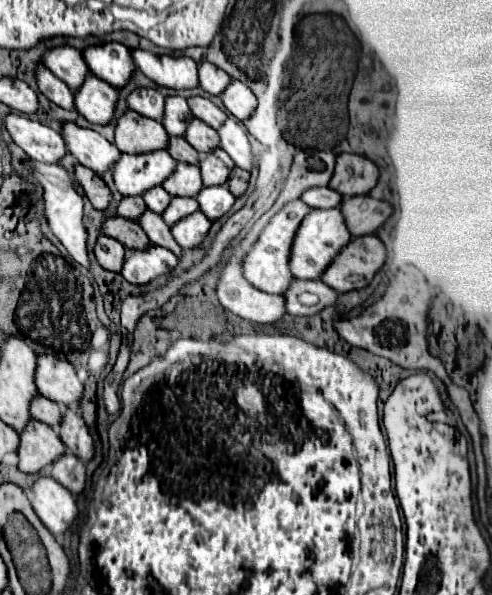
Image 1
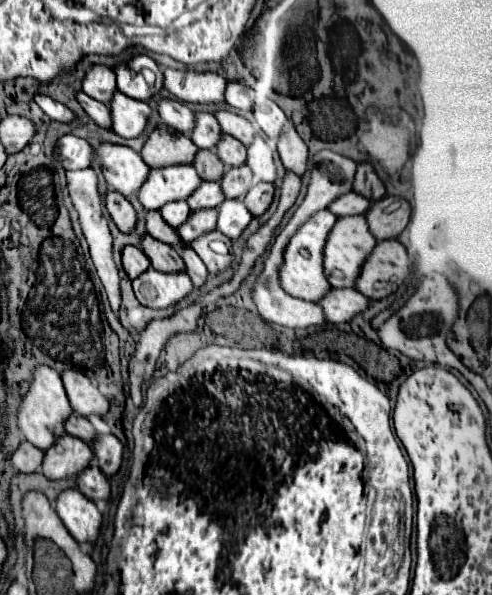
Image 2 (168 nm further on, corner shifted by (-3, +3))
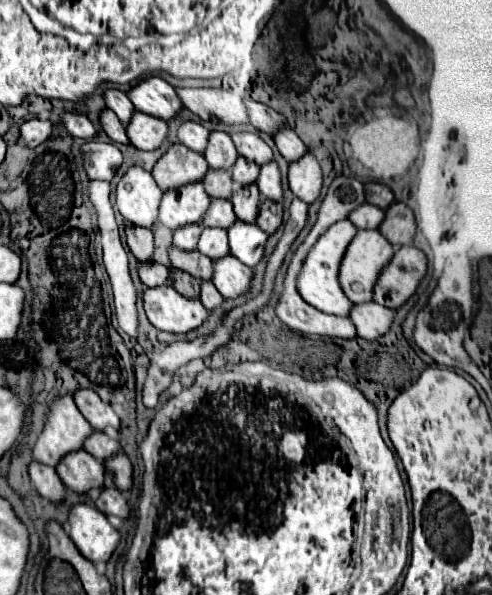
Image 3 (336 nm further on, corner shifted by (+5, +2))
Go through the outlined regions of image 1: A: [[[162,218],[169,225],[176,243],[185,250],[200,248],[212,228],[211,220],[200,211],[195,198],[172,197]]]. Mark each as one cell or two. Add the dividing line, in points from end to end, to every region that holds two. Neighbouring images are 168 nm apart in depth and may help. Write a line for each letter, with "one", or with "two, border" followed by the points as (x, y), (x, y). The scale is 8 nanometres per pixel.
A: two, border (199, 211), (186, 215), (170, 227)

